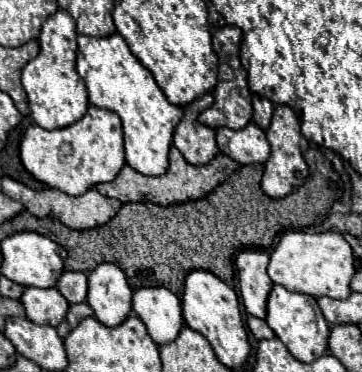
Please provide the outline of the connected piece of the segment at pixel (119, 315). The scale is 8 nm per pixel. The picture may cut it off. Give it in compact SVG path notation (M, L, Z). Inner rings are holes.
M101 263L101 267L89 273L87 303L103 325L117 327L129 317L131 295L125 273L115 263Z

